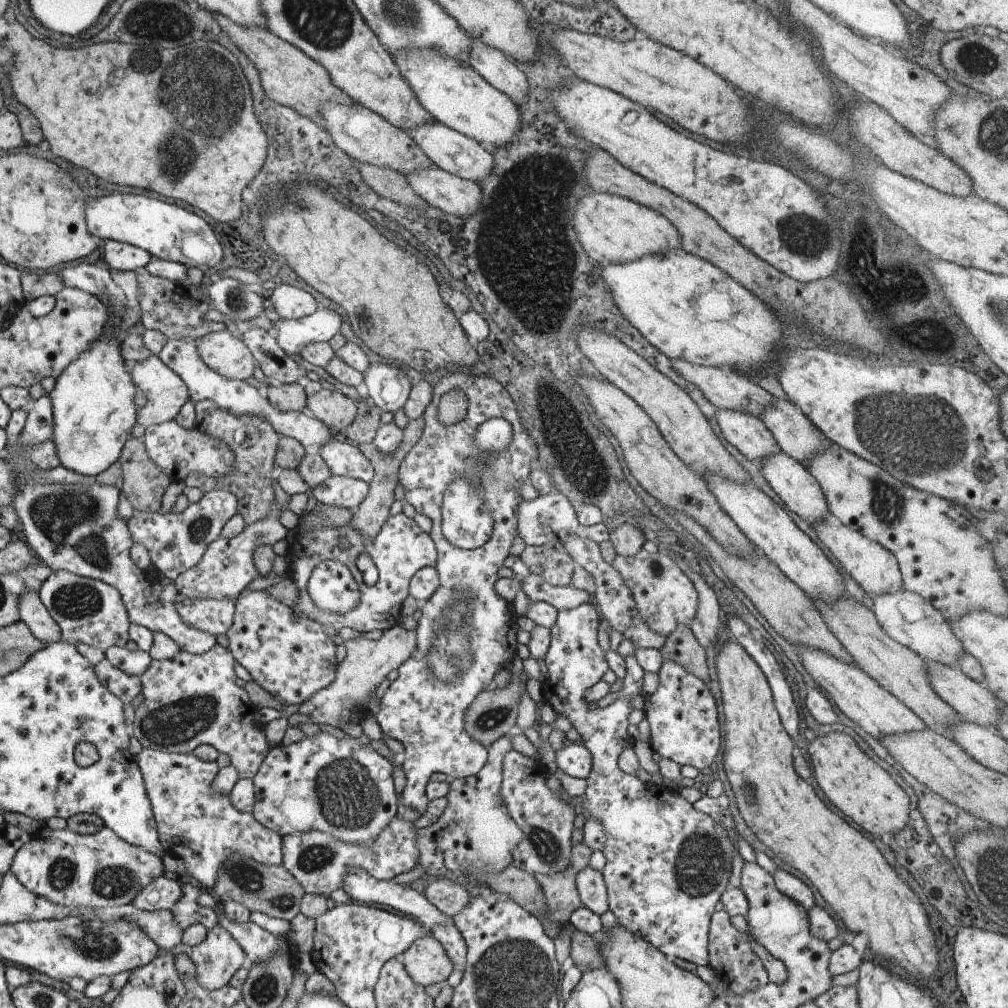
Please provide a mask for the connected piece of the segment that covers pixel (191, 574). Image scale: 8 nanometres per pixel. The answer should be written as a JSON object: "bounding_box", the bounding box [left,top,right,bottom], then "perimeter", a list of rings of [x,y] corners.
{"bounding_box":[174,500,288,601],"perimeter":[[[274,500],[271,502],[266,518],[246,525],[242,532],[234,538],[218,537],[210,544],[204,558],[195,567],[189,568],[188,571],[175,578],[174,586],[177,588],[177,592],[191,599],[236,601],[248,584],[260,576],[253,560],[253,552],[257,546],[262,543],[273,545],[286,537],[288,530],[280,523],[280,515],[280,505],[278,505],[278,501]]]}

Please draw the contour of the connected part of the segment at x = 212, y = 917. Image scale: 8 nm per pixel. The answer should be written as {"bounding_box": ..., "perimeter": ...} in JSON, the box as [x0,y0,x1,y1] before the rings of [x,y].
{"bounding_box":[170,883,219,931],"perimeter":[[[180,883],[182,892],[181,898],[174,903],[170,912],[173,913],[174,920],[178,926],[185,931],[193,924],[203,924],[207,930],[218,924],[219,916],[214,908],[204,907],[196,903],[196,898],[200,895],[198,888],[191,883]]]}

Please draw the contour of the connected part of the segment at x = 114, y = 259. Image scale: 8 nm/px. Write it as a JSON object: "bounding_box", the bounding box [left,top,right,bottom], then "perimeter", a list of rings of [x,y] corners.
{"bounding_box":[102,239,148,272],"perimeter":[[[106,239],[102,250],[102,257],[110,268],[138,272],[148,267],[148,251],[133,244]]]}

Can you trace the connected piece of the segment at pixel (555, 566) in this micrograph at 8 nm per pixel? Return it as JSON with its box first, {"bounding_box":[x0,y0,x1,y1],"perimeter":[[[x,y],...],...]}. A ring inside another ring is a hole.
{"bounding_box":[520,540,576,586],"perimeter":[[[558,540],[543,545],[528,545],[520,558],[531,573],[541,576],[548,584],[568,586],[576,562]]]}

